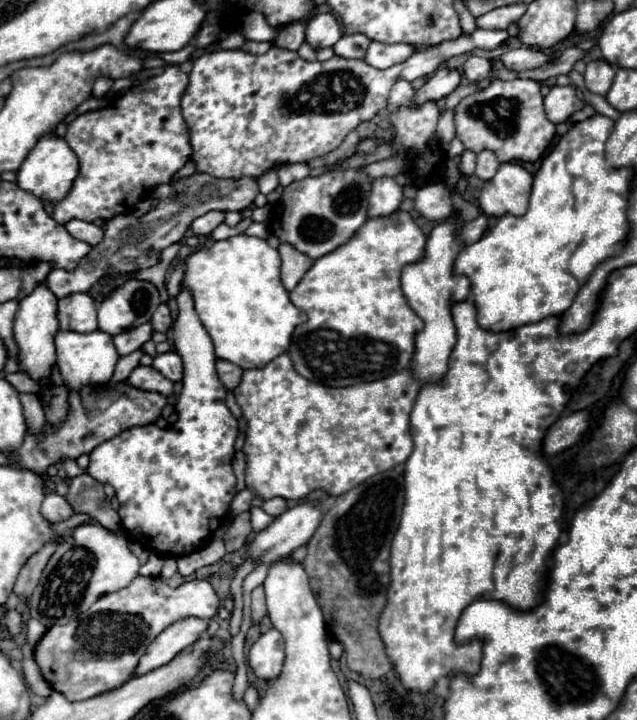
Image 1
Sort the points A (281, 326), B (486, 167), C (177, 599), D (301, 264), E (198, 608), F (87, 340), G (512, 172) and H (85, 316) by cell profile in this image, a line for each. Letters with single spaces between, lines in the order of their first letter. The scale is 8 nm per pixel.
A
B
C E
D
F
G
H

